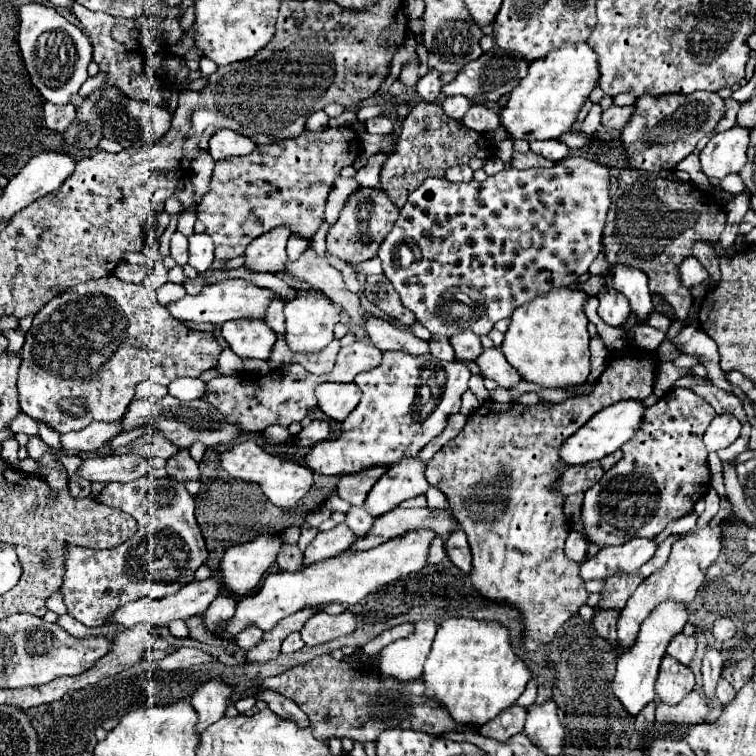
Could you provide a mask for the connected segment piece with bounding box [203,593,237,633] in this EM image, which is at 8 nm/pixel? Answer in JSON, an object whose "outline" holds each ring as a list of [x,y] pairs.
{"outline":[[[221,593],[203,613],[205,629],[211,633],[211,629],[215,629],[215,625],[219,625],[219,621],[227,621],[227,617],[231,617],[231,613],[235,613],[235,605],[237,605],[235,597],[231,597],[229,593]]]}

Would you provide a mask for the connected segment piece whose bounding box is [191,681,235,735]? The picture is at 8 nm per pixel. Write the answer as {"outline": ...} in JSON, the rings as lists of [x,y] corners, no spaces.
{"outline":[[[209,681],[203,683],[191,697],[191,705],[197,711],[197,727],[195,733],[201,735],[209,725],[217,723],[229,705],[229,697],[235,693],[235,689],[221,681]]]}

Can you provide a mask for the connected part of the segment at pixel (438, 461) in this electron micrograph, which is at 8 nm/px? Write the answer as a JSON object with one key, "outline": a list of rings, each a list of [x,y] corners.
{"outline":[[[629,347],[627,351],[613,355],[611,363],[597,379],[595,391],[591,395],[573,397],[563,403],[551,405],[517,405],[485,401],[467,419],[461,433],[453,441],[449,441],[447,447],[443,445],[425,469],[429,485],[437,487],[447,497],[453,517],[459,521],[469,539],[469,547],[473,553],[473,587],[487,601],[509,605],[521,613],[525,625],[521,645],[525,651],[539,651],[541,647],[551,643],[559,627],[575,611],[579,611],[579,607],[589,597],[589,593],[583,589],[583,579],[579,577],[579,563],[569,561],[563,553],[563,545],[569,535],[567,517],[563,513],[565,497],[551,489],[551,485],[567,469],[567,465],[559,457],[559,447],[597,411],[625,399],[645,399],[647,395],[651,395],[653,381],[655,359],[651,359],[651,355],[643,351]]]}

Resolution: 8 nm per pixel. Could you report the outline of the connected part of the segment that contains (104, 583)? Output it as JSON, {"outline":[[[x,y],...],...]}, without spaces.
{"outline":[[[151,475],[141,477],[131,483],[109,483],[101,495],[99,501],[111,507],[119,507],[121,511],[129,513],[137,521],[137,533],[123,545],[115,549],[103,549],[103,551],[93,551],[93,549],[81,549],[81,547],[71,547],[65,555],[65,579],[63,579],[63,589],[61,595],[65,599],[65,605],[69,609],[69,615],[77,621],[81,621],[87,627],[99,627],[105,623],[105,619],[117,611],[121,605],[141,599],[141,597],[165,597],[171,593],[177,593],[183,585],[193,581],[195,571],[205,563],[207,559],[207,547],[201,535],[201,529],[195,521],[195,501],[185,489],[183,483],[177,483],[175,479],[155,479]]]}

